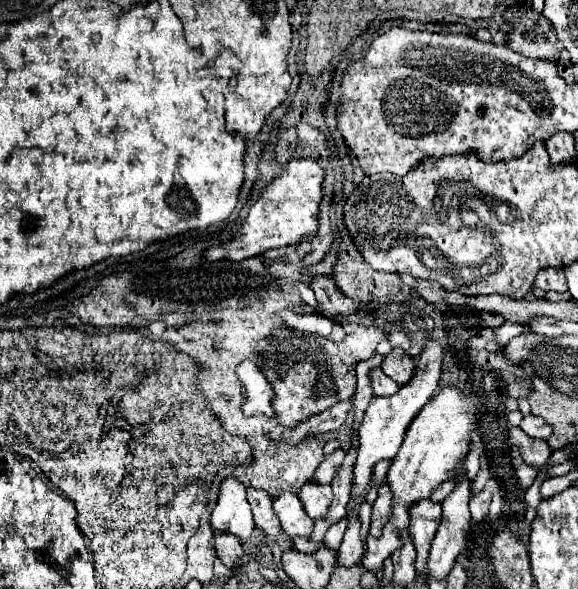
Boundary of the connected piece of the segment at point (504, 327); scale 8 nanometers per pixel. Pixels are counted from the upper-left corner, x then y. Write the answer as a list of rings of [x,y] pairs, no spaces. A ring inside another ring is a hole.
[[[505,321],[499,328],[497,328],[497,330],[495,330],[495,340],[499,345],[504,346],[513,337],[527,331],[528,328],[522,328],[522,326],[512,326],[509,321]]]

